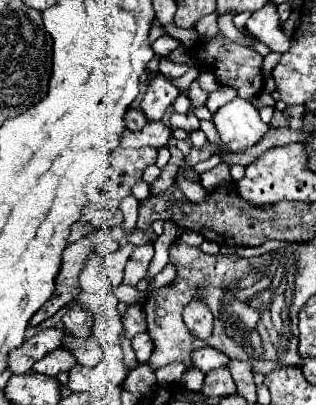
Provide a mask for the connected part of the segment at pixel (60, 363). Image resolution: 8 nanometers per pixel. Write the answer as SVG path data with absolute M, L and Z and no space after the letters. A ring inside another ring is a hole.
M57 348L51 354L47 354L41 360L37 360L35 366L33 366L33 370L39 372L39 374L55 378L59 372L69 372L75 364L77 364L77 360L73 358L73 354L69 350Z

